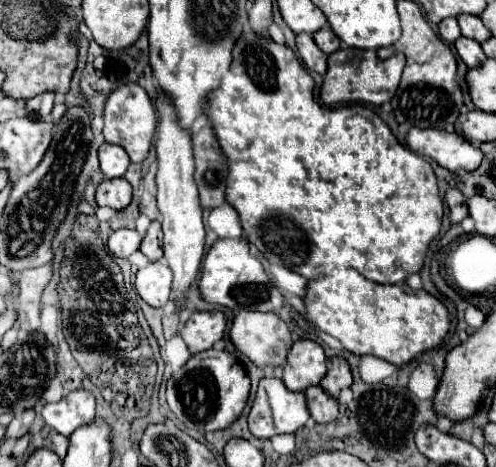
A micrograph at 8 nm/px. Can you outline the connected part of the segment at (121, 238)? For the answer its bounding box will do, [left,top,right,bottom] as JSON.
[107,229,143,257]

